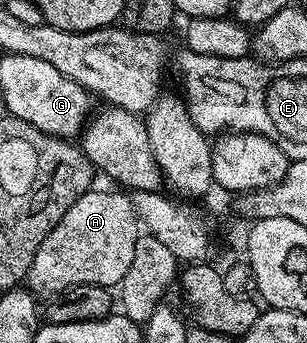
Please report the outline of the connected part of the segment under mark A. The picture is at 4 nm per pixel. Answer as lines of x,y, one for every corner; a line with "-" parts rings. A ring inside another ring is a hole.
93,189
78,197
78,201
74,201
74,205
66,209
62,221
58,221
58,225
50,229
42,245
38,245
38,253
34,253
34,261
28,270
26,287
33,295
51,297
74,285
98,285
112,289
120,284
122,277
126,277
126,269
130,269
130,261
134,261
134,245
138,245
142,227
131,198
123,190
112,190
116,191

